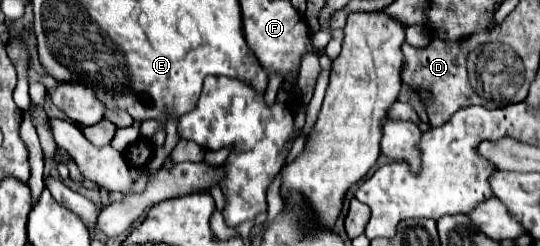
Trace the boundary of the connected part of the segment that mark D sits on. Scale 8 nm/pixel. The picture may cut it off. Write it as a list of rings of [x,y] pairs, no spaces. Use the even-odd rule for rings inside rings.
[[[470,35],[470,37],[462,39],[462,41],[450,41],[450,43],[444,43],[444,41],[440,41],[436,37],[430,43],[430,47],[426,47],[426,49],[414,49],[408,43],[402,47],[404,57],[406,57],[402,79],[412,89],[430,91],[432,99],[426,103],[426,113],[428,113],[428,119],[430,119],[432,127],[444,125],[458,109],[468,107],[468,105],[482,105],[486,109],[496,109],[496,103],[486,101],[480,95],[476,95],[476,91],[472,89],[472,85],[468,81],[466,61],[468,61],[468,53],[474,47],[478,47],[478,37],[480,35]]]

